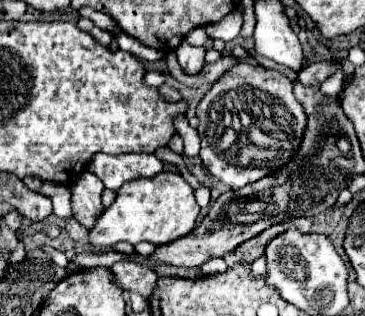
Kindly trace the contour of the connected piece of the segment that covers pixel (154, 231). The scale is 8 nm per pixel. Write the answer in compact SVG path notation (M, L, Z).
M160 172L154 178L138 178L126 182L110 208L104 208L96 218L94 228L88 230L92 246L106 248L116 242L138 244L142 240L152 244L168 244L186 236L200 214L200 206L194 198L194 188L178 172Z

